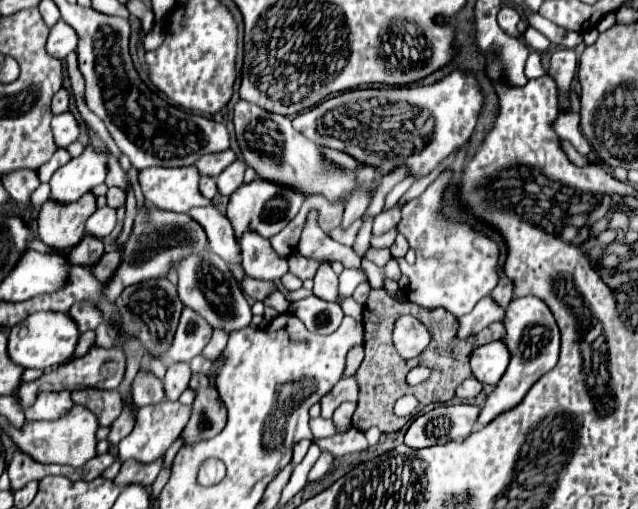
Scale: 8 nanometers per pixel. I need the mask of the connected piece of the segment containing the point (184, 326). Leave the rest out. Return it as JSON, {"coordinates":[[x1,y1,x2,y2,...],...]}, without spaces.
{"coordinates":[[184,307,174,341,162,357,174,363,188,363,190,359,202,353,210,337,212,337,212,327,208,327,208,323,204,323,204,319,196,315,196,311]]}

